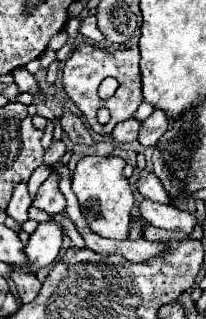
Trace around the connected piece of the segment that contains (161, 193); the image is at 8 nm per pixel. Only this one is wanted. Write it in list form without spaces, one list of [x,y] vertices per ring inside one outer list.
[[[139,168],[137,190],[149,200],[155,200],[155,202],[161,202],[161,204],[169,204],[169,196],[167,196],[165,188],[161,188],[161,182],[157,180],[157,176],[153,172],[147,172],[145,168]]]

